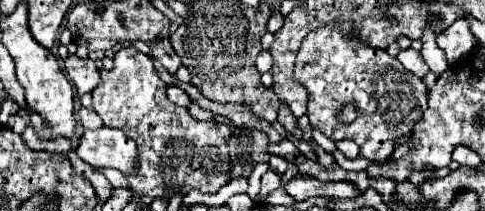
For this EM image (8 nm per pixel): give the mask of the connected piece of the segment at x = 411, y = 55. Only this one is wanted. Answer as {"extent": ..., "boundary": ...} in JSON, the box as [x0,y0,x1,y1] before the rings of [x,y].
{"extent":[398,48,428,78],"boundary":[[[412,48],[410,50],[402,50],[400,56],[398,56],[398,60],[402,62],[402,66],[406,70],[410,70],[412,74],[416,74],[418,78],[424,78],[424,74],[428,72],[428,66],[426,66],[422,54],[416,52],[416,50],[412,50]]]}

